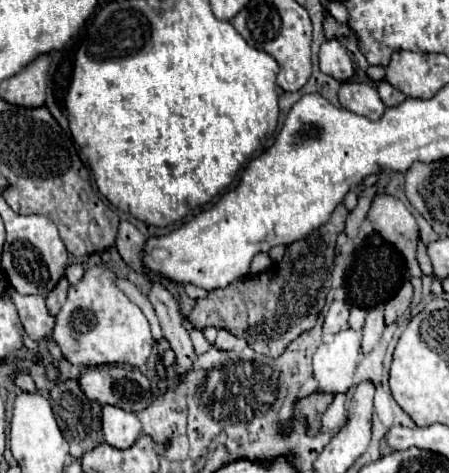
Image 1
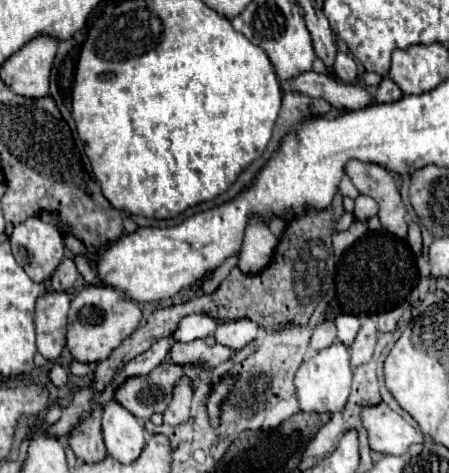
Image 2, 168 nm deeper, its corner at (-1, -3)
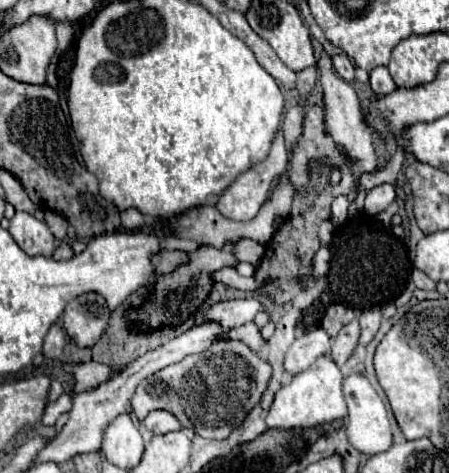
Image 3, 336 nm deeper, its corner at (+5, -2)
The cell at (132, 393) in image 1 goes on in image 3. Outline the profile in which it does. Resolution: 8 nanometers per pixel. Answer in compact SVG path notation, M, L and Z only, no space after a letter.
M218 339L206 353L184 357L154 373L154 383L152 377L142 381L132 397L132 411L138 419L144 419L150 411L164 409L174 413L182 427L194 427L200 437L222 441L228 439L228 435L238 429L246 415L258 405L270 377L272 367L246 343Z

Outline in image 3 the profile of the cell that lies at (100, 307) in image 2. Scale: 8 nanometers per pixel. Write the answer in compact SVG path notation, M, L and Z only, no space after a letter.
M84 293L76 297L62 313L66 333L80 347L94 345L108 327L108 319L110 311L104 297L98 293Z

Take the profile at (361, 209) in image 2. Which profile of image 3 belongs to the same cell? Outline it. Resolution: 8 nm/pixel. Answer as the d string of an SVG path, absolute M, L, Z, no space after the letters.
M388 183L378 185L378 187L374 187L372 191L368 191L366 201L364 201L364 211L370 213L370 215L378 215L378 213L382 213L394 199L396 199L396 191L394 191L392 185L388 185Z

